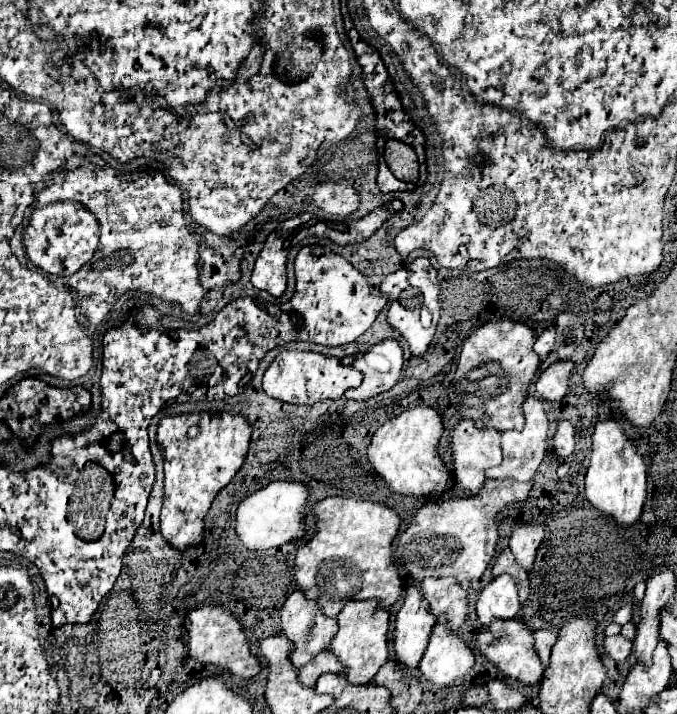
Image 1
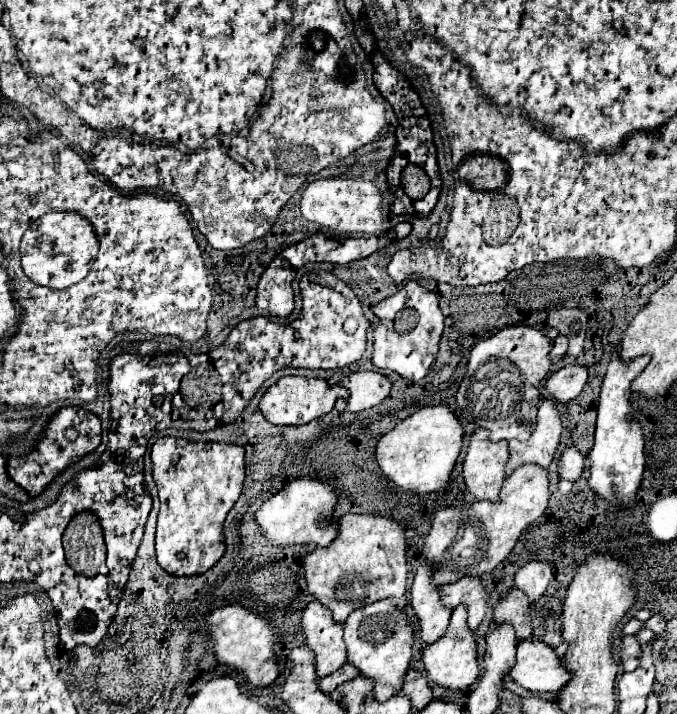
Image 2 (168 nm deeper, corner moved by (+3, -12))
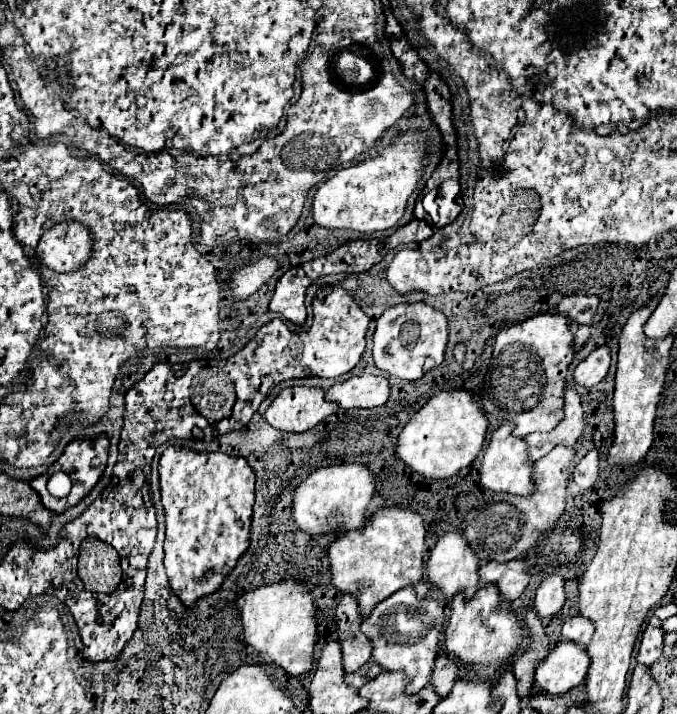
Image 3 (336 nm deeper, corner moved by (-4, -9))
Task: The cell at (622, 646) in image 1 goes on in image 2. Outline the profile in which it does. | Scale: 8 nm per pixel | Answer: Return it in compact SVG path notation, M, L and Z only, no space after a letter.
M624 636L618 648L618 664L624 672L630 672L638 666L638 656L640 656L640 644L636 642L634 636Z

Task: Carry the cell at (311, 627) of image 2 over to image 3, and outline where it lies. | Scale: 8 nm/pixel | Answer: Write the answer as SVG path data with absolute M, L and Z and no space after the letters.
M343 595L335 609L335 619L339 625L339 641L343 645L343 667L347 673L355 673L371 659L371 641L367 641L359 629L363 623L359 603L351 595Z

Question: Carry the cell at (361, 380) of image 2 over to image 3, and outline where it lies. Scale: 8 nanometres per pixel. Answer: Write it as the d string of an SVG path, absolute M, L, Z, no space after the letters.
M357 375L333 385L325 391L325 399L341 405L343 409L379 407L389 399L389 381L375 375Z

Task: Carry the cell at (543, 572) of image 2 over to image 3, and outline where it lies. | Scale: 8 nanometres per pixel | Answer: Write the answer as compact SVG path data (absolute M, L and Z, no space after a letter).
M557 573L547 575L543 579L543 583L539 585L539 589L535 593L535 609L537 609L539 617L551 617L561 611L565 597L567 597L563 585L565 585L565 581Z

